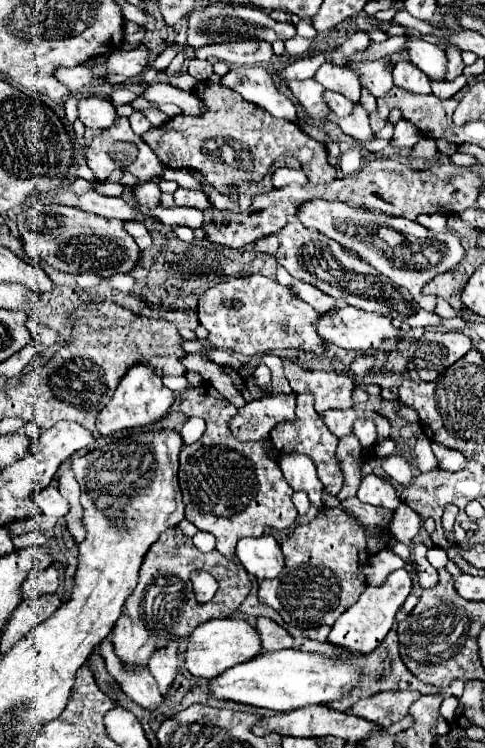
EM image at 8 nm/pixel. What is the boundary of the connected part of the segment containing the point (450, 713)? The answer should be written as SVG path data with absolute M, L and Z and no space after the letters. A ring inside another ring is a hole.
M446 695L444 701L442 701L442 707L440 707L440 713L442 713L442 717L444 717L448 723L454 723L456 707L458 707L458 699L456 699L454 695Z

